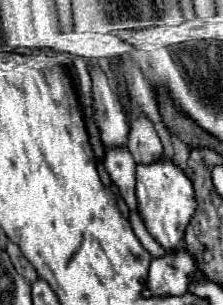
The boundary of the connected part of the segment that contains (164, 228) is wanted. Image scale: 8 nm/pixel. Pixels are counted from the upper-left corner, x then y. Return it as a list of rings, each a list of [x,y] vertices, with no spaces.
[[[168,159],[162,163],[138,165],[136,169],[136,199],[138,199],[138,213],[148,229],[148,233],[166,249],[176,249],[184,239],[184,229],[192,219],[196,209],[194,189],[188,177],[182,173],[180,167],[172,165]]]

